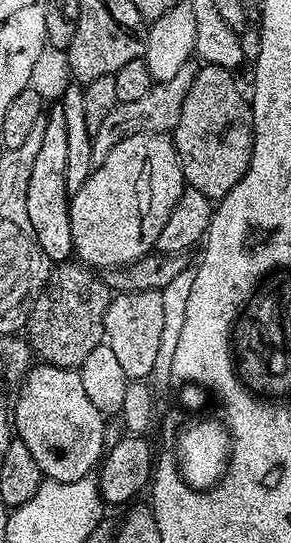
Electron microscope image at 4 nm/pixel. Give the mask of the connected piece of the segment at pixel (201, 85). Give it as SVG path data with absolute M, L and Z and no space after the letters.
M202 64L193 74L193 82L187 91L187 99L183 99L183 111L179 111L179 123L171 131L171 136L181 170L185 176L185 184L195 191L203 191L211 199L220 199L228 195L231 187L243 179L249 170L249 160L253 154L253 107L241 94L237 86L234 70L224 69L218 65Z

